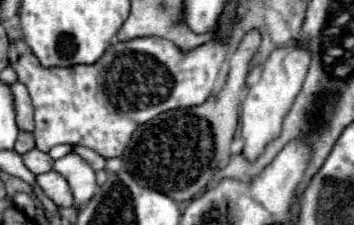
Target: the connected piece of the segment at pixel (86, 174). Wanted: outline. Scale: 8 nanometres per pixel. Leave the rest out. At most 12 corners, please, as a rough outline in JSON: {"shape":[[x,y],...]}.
{"shape":[[75,151],[53,169],[69,181],[75,207],[97,189],[95,171]]}

